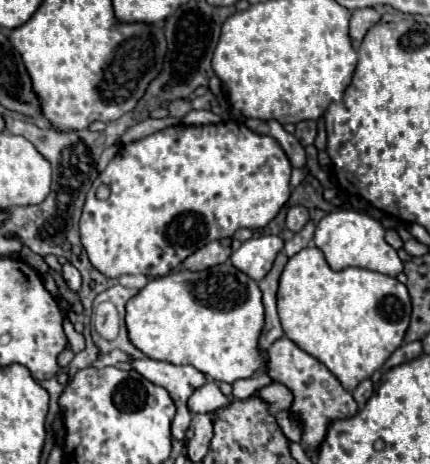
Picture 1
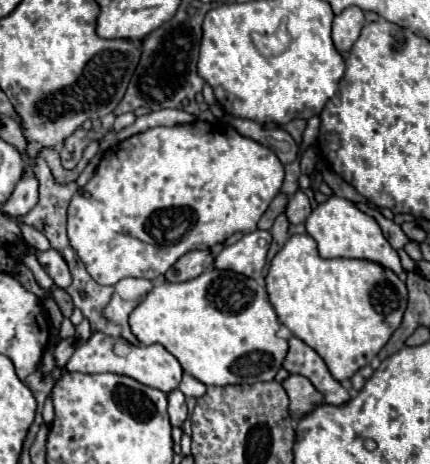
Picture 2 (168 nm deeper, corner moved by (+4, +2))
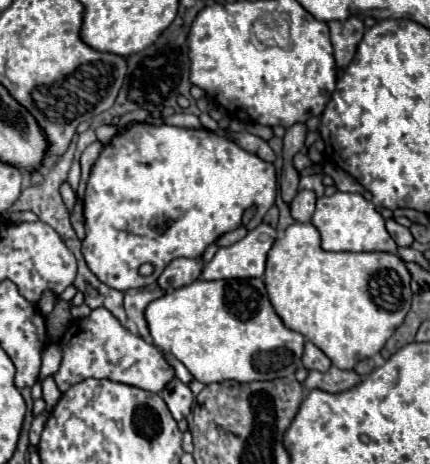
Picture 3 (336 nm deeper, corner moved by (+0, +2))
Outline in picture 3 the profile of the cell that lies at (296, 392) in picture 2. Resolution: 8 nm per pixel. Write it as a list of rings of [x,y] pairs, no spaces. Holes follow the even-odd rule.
[[[331,366],[329,372],[321,374],[317,370],[311,370],[307,380],[303,382],[305,390],[323,390],[323,392],[329,392],[329,394],[339,394],[339,392],[345,392],[353,386],[357,386],[361,382],[361,378],[353,372],[353,370],[339,370],[335,366]]]

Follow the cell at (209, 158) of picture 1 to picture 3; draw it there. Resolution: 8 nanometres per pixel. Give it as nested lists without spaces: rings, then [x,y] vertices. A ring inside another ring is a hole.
[[[133,124],[129,128],[125,128],[125,132],[117,134],[109,144],[103,146],[101,150],[101,156],[99,160],[95,162],[93,170],[91,170],[91,176],[89,176],[89,182],[87,182],[87,190],[85,190],[85,196],[83,196],[83,204],[85,204],[85,238],[81,242],[81,252],[83,252],[83,258],[89,266],[89,270],[107,286],[115,288],[115,290],[129,290],[129,288],[141,288],[141,286],[149,286],[153,284],[161,272],[165,270],[165,266],[175,260],[175,258],[199,258],[203,256],[203,252],[207,250],[209,244],[213,244],[219,236],[231,232],[231,230],[237,230],[241,226],[245,226],[247,230],[253,230],[257,228],[261,222],[263,222],[263,216],[267,214],[267,210],[275,204],[275,196],[277,196],[277,174],[275,174],[275,166],[271,162],[265,162],[261,160],[257,154],[251,154],[247,150],[243,150],[237,142],[225,138],[225,136],[219,136],[207,128],[177,128],[177,126],[169,126],[169,124],[161,124],[161,126],[153,126],[153,124]],[[249,208],[255,208],[257,212],[253,214],[253,218],[243,224],[243,214],[245,210]],[[145,262],[151,262],[155,266],[155,272],[151,276],[141,276],[139,274],[139,266],[145,264]]]

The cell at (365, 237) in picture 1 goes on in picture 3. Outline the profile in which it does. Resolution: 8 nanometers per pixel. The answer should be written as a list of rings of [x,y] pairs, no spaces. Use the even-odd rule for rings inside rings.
[[[335,192],[333,196],[321,196],[311,224],[321,234],[321,248],[327,252],[391,252],[397,254],[397,244],[385,230],[383,216],[361,194]]]

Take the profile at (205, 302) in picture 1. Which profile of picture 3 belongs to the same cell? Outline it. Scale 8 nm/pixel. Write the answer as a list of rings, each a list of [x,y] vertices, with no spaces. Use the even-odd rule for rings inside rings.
[[[233,278],[233,280],[195,280],[189,286],[177,288],[153,300],[145,310],[145,320],[153,338],[153,344],[165,354],[171,354],[203,384],[235,380],[275,380],[293,376],[301,366],[301,354],[305,338],[299,332],[289,330],[273,310],[265,282],[261,278]]]

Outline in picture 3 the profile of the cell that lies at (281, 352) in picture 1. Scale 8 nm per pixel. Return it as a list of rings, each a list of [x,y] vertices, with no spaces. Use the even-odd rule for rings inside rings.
[[[305,342],[301,364],[307,370],[319,370],[319,372],[327,372],[331,368],[331,360],[315,344],[311,344],[311,342]]]

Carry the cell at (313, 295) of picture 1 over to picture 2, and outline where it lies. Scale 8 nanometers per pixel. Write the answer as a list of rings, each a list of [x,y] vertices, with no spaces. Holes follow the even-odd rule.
[[[293,234],[285,246],[271,260],[269,272],[265,276],[265,286],[269,294],[269,302],[273,304],[279,322],[287,326],[297,338],[309,344],[327,364],[329,372],[335,380],[351,378],[359,368],[367,366],[379,350],[387,344],[395,328],[399,328],[403,320],[403,312],[407,306],[407,288],[405,282],[371,260],[357,258],[321,258],[317,252],[317,244],[309,234]]]

